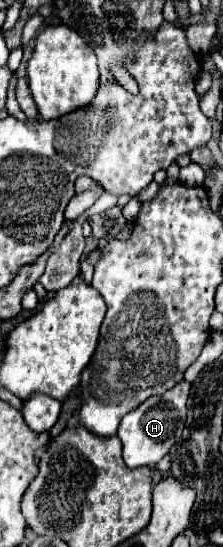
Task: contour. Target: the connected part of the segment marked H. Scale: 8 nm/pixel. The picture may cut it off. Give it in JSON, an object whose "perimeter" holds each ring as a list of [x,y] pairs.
{"perimeter":[[[183,380],[175,388],[171,388],[169,392],[145,400],[139,408],[129,412],[121,420],[121,428],[119,428],[117,436],[123,442],[123,460],[129,468],[139,468],[139,466],[151,466],[153,468],[153,466],[157,466],[157,462],[181,438],[181,432],[185,426],[185,416],[187,416],[187,408],[185,408],[187,396],[189,396],[189,382]]]}

